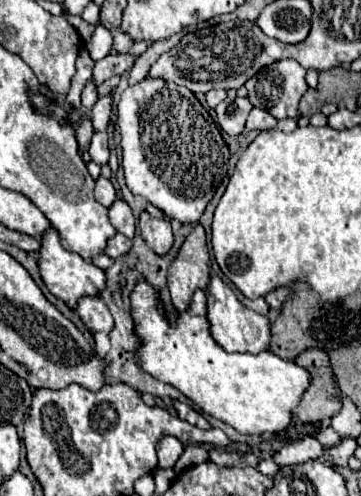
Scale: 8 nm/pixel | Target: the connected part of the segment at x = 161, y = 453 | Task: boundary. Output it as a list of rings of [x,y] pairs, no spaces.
[[[163,437],[163,441],[159,441],[157,445],[157,457],[159,457],[159,467],[167,469],[173,467],[177,463],[177,459],[183,453],[183,443],[175,437]]]

